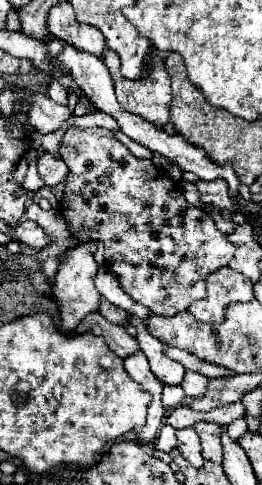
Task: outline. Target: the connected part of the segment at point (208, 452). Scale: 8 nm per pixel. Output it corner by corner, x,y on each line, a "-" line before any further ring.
195,423
193,425
197,435
201,437
201,447
203,447
203,459
209,459
213,463
223,461
223,449
221,449
221,425
217,423

